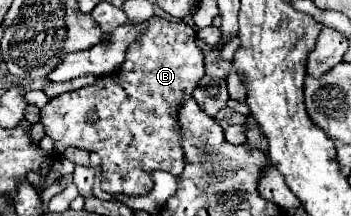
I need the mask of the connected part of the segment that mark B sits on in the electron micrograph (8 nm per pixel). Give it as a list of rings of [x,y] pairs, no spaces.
[[[150,17],[148,29],[140,37],[138,45],[126,49],[126,59],[122,69],[112,75],[98,79],[94,85],[62,93],[56,99],[50,99],[40,109],[40,121],[46,133],[54,139],[54,152],[61,155],[66,147],[80,147],[86,151],[98,153],[102,159],[102,191],[124,193],[124,195],[144,195],[153,188],[150,171],[162,169],[172,175],[184,171],[184,149],[180,145],[182,131],[178,125],[178,109],[184,97],[194,93],[198,81],[204,77],[204,53],[196,45],[196,31],[182,19],[162,19]]]

